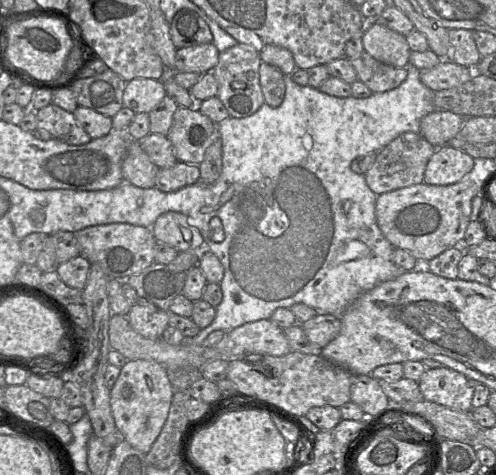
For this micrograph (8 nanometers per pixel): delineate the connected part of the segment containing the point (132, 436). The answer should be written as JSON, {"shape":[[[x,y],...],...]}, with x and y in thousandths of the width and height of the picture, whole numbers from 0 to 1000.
{"shape":[[[256,758],[222,819],[224,865],[242,922],[296,956],[337,884],[349,829],[347,794],[327,768],[300,758]]]}

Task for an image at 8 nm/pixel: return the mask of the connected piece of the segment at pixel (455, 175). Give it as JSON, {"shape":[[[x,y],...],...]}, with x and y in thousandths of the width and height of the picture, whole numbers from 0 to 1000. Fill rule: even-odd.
{"shape":[[[895,305],[879,314],[861,343],[853,383],[865,389],[917,387],[944,373],[956,335],[927,314]]]}

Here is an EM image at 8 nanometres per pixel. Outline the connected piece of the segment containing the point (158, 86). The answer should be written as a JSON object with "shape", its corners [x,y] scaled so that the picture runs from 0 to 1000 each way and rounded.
{"shape":[[[270,164],[254,173],[248,194],[248,223],[272,240],[300,238],[337,200],[323,166]]]}

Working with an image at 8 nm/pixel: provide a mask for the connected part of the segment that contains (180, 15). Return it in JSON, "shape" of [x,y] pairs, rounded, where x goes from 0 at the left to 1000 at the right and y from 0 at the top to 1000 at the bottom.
{"shape":[[[365,19],[343,48],[347,86],[357,103],[429,88],[419,51],[385,19]]]}

